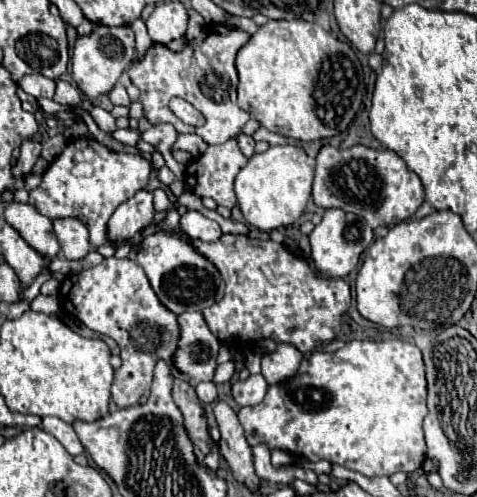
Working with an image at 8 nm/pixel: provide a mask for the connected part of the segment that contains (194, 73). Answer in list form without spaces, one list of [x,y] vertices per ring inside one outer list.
[[[210,24],[204,28],[200,38],[194,38],[186,44],[182,52],[172,52],[162,44],[152,44],[146,50],[142,62],[132,62],[128,66],[128,76],[132,84],[140,88],[140,102],[144,106],[146,118],[152,124],[168,122],[178,132],[192,132],[192,126],[184,124],[170,110],[170,98],[178,96],[190,102],[196,110],[200,110],[206,118],[206,124],[196,128],[194,132],[202,136],[208,144],[222,144],[230,138],[236,138],[242,126],[248,122],[250,114],[244,112],[236,102],[238,88],[238,72],[236,72],[236,54],[250,40],[250,34],[238,28],[230,28],[224,24]]]

